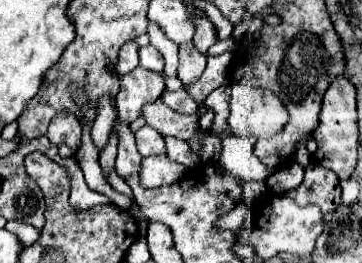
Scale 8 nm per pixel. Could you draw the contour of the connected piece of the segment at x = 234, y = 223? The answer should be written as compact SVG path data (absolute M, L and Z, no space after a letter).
M242 202L242 204L238 204L230 214L222 216L216 224L218 224L220 228L228 228L228 230L232 230L232 232L238 232L238 230L244 226L244 220L247 218L249 211L249 207Z

